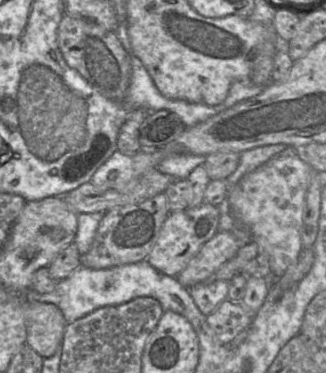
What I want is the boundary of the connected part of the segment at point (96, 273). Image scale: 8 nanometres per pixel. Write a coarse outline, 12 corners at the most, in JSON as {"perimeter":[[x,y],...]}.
{"perimeter":[[147,260],[81,265],[51,293],[71,323],[142,296],[184,316],[200,336],[203,312],[177,277]]}

